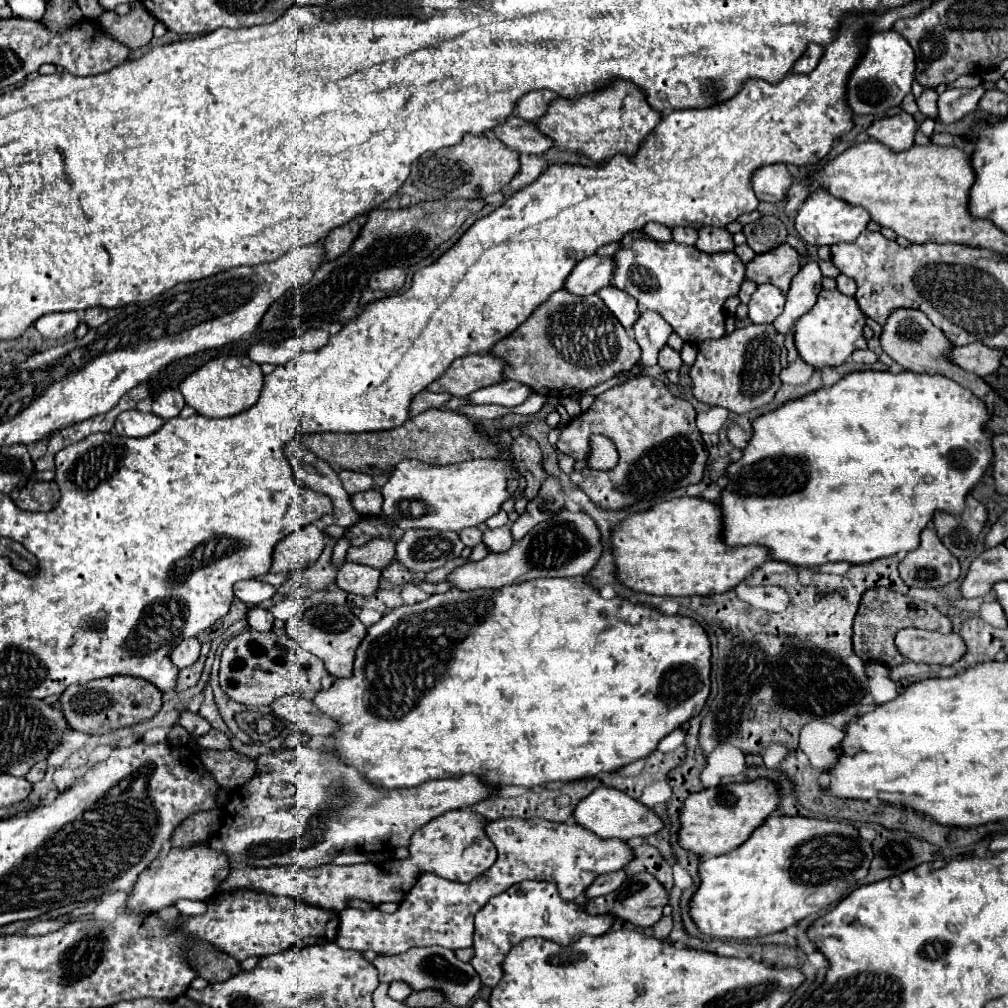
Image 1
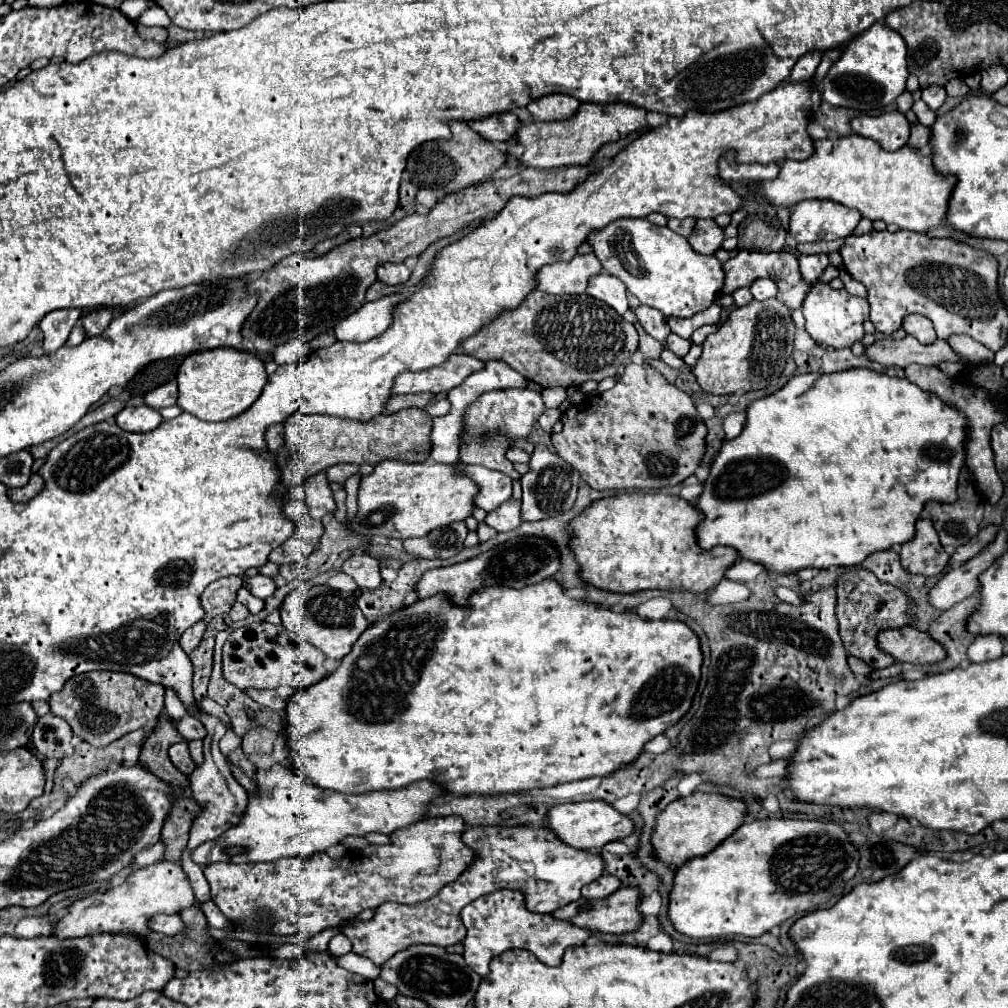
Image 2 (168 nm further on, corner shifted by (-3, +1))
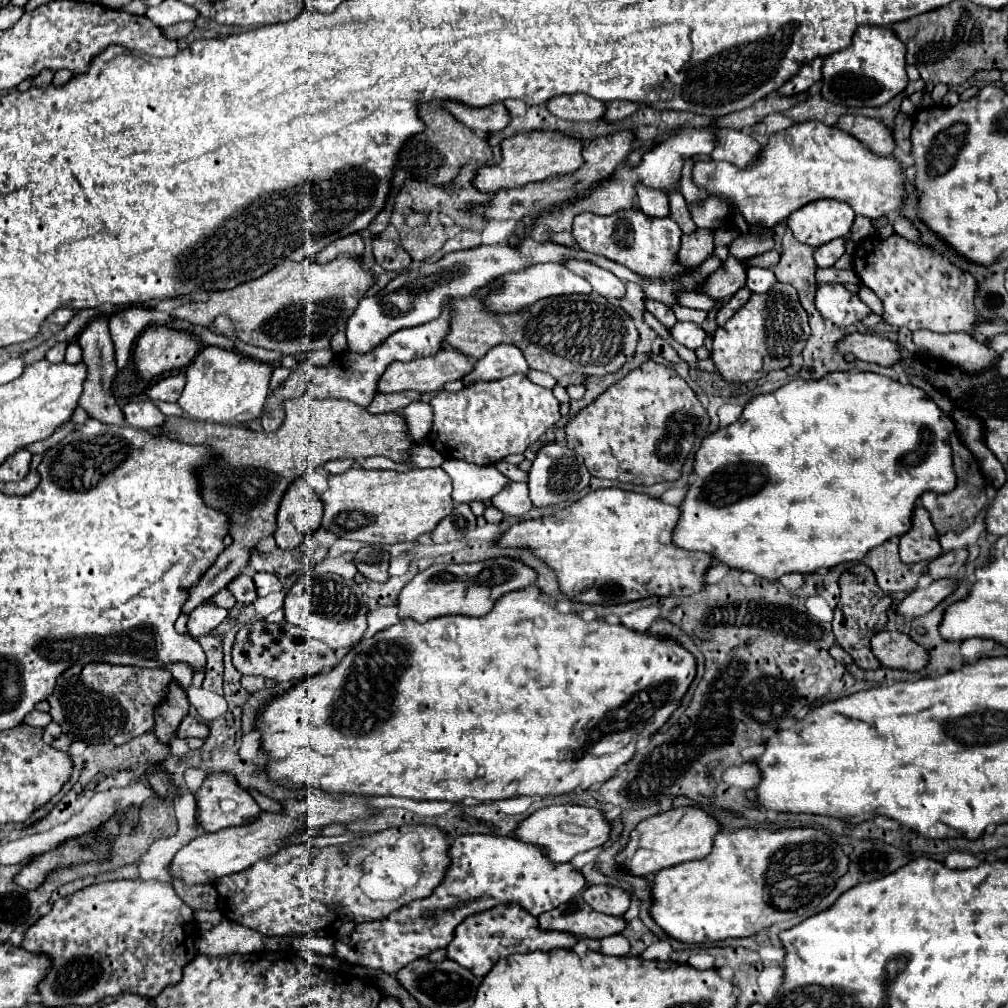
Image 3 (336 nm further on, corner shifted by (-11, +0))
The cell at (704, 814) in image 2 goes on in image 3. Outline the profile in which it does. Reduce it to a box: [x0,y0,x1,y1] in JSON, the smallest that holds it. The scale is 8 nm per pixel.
[615,806,719,876]

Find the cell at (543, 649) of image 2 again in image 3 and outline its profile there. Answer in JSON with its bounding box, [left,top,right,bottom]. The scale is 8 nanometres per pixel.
[259,586,695,804]

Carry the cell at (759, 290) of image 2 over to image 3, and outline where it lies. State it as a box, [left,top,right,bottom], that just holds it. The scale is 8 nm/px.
[745,268,775,292]

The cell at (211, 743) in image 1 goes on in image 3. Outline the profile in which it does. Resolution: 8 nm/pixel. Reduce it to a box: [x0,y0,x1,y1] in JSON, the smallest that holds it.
[177,716,209,738]

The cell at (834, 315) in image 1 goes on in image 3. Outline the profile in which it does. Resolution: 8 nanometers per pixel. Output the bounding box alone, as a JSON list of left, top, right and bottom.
[815,284,871,326]

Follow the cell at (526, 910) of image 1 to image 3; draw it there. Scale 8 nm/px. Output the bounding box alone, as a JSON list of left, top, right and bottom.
[447,904,577,978]

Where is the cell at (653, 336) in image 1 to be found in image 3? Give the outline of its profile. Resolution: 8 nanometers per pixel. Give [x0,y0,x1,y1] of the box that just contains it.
[645,300,675,328]

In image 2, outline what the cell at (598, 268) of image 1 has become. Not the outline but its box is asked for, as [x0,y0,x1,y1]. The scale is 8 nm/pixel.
[537,253,603,295]

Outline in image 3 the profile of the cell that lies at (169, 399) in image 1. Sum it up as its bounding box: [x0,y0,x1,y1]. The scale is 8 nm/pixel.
[147,374,185,402]

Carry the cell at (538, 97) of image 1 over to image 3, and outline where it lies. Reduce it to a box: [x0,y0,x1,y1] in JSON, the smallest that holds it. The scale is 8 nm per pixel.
[547,96,605,122]

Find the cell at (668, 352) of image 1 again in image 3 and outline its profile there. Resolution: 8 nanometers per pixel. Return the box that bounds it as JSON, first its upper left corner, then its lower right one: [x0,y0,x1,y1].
[671,322,707,350]

